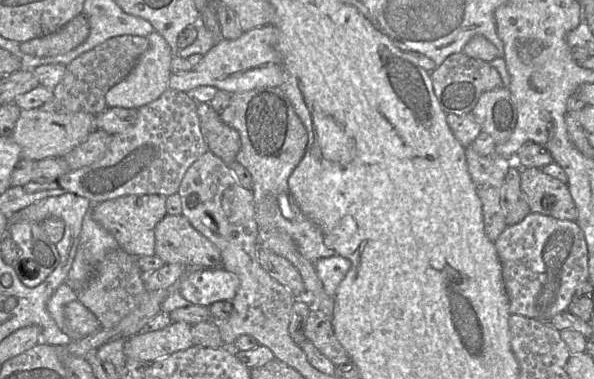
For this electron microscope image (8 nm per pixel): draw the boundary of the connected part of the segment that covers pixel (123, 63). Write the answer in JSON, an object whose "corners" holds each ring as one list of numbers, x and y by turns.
{"corners":[[122,35,112,37,72,60,62,80,53,88,53,96,39,107,55,114,86,112,97,115,107,108,106,93,121,82,133,69,139,57,148,49,144,36]]}

